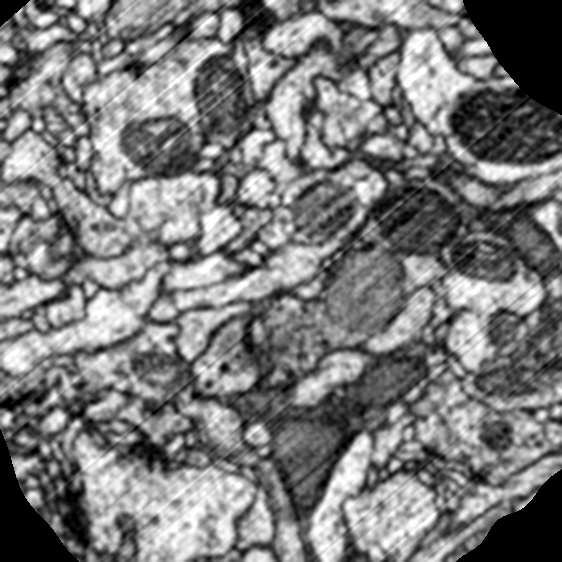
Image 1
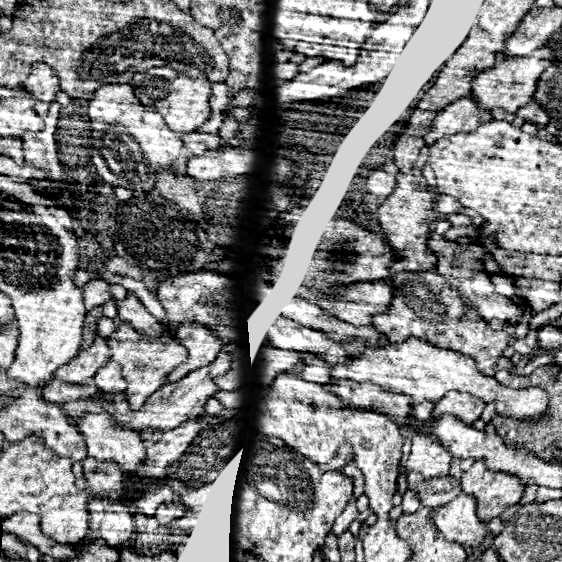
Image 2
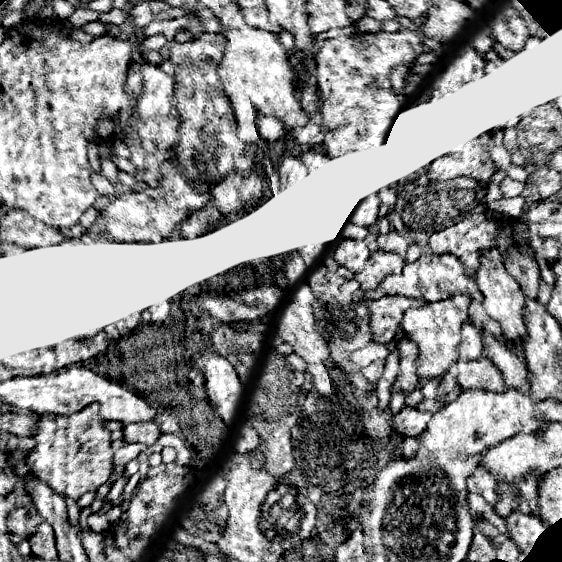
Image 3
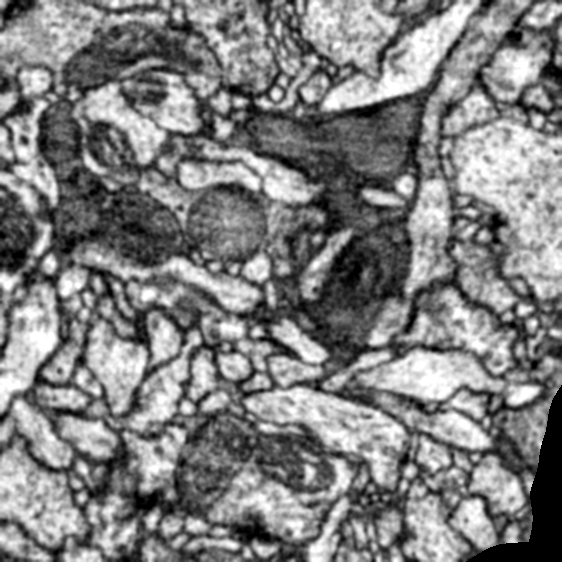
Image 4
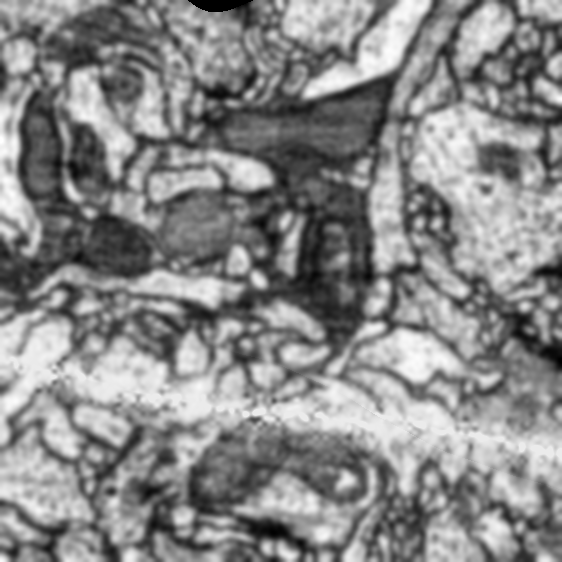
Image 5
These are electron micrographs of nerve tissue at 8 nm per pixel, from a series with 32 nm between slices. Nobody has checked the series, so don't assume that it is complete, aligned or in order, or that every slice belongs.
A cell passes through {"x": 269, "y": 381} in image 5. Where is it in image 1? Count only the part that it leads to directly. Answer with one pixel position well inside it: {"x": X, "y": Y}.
{"x": 255, "y": 189}

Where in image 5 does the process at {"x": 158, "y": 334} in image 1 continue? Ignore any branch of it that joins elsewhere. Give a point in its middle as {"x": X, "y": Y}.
{"x": 426, "y": 308}

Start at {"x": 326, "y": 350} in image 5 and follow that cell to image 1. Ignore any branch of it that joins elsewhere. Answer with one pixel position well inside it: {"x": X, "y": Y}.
{"x": 219, "y": 226}

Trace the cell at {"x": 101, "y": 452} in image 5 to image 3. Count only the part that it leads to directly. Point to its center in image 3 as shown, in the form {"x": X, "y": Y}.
{"x": 521, "y": 266}

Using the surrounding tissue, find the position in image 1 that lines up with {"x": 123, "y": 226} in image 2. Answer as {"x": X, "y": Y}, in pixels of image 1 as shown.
{"x": 443, "y": 206}

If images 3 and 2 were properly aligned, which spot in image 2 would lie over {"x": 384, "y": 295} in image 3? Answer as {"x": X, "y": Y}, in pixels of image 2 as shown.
{"x": 220, "y": 354}

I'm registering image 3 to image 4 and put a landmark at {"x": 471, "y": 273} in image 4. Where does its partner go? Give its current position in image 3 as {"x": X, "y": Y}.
{"x": 161, "y": 140}

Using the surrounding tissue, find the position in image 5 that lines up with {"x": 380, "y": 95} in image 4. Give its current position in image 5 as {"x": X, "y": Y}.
{"x": 355, "y": 80}

